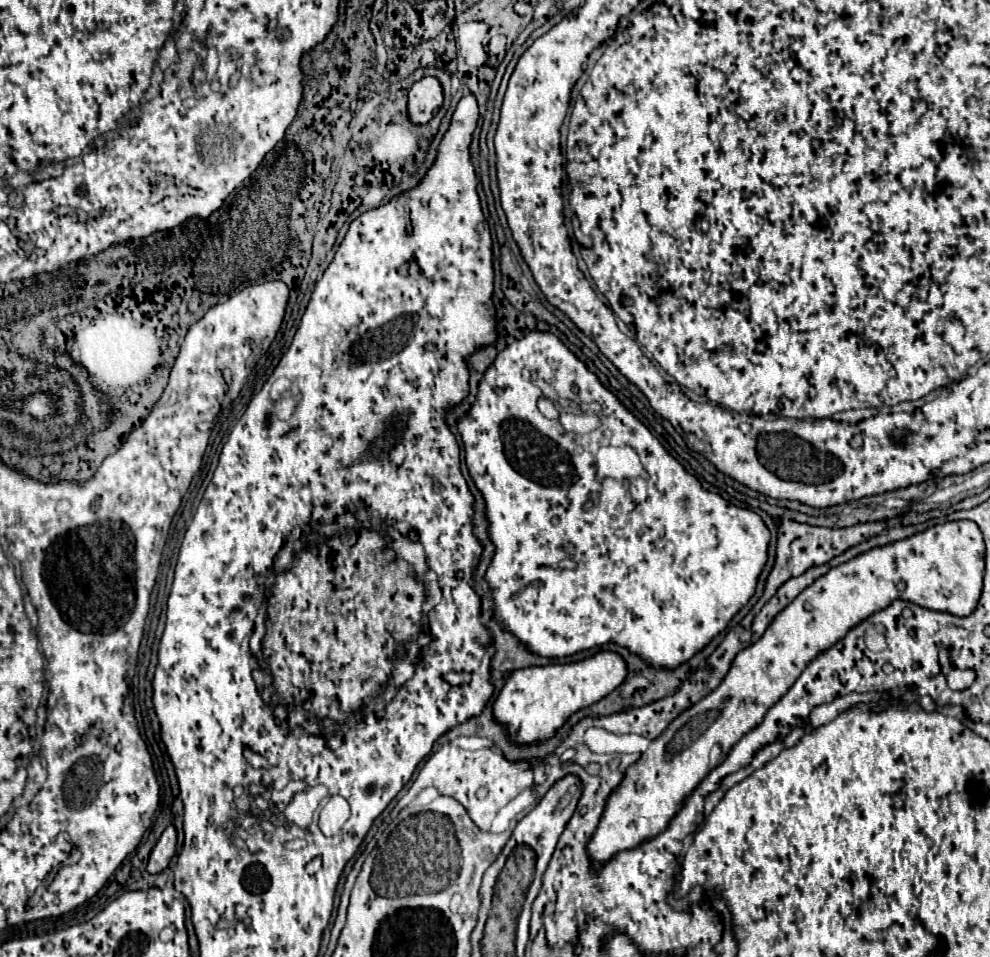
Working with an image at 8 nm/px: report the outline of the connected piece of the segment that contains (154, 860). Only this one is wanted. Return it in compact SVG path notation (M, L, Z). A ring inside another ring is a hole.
M168 825L150 853L150 861L146 865L148 873L160 873L162 869L166 869L174 855L176 855L176 829L174 825Z

